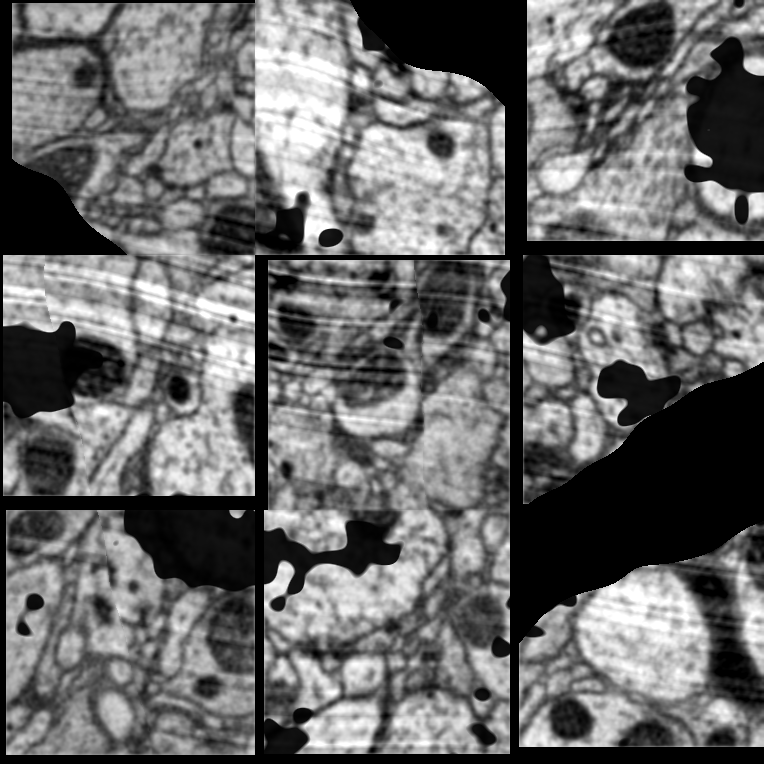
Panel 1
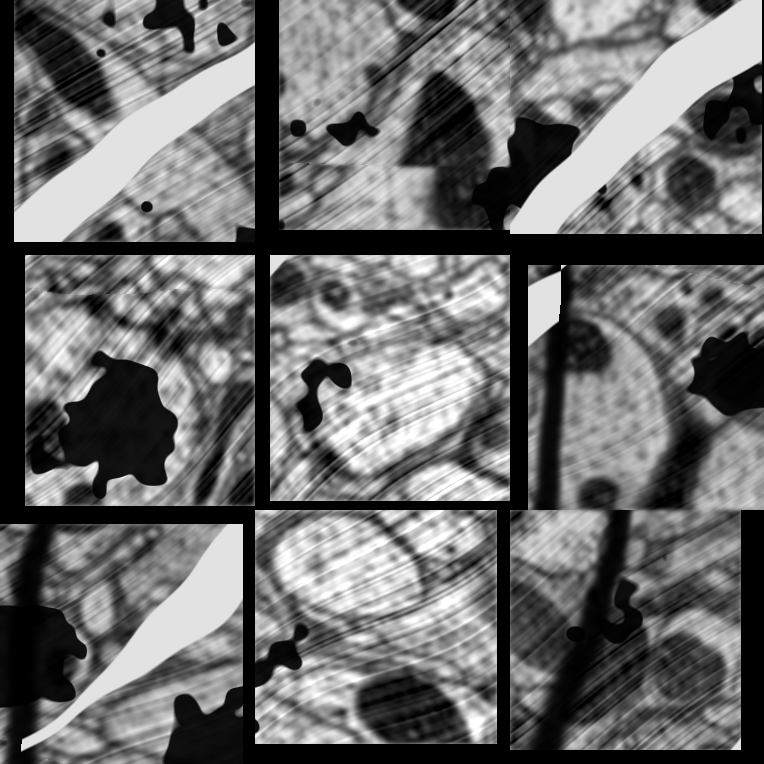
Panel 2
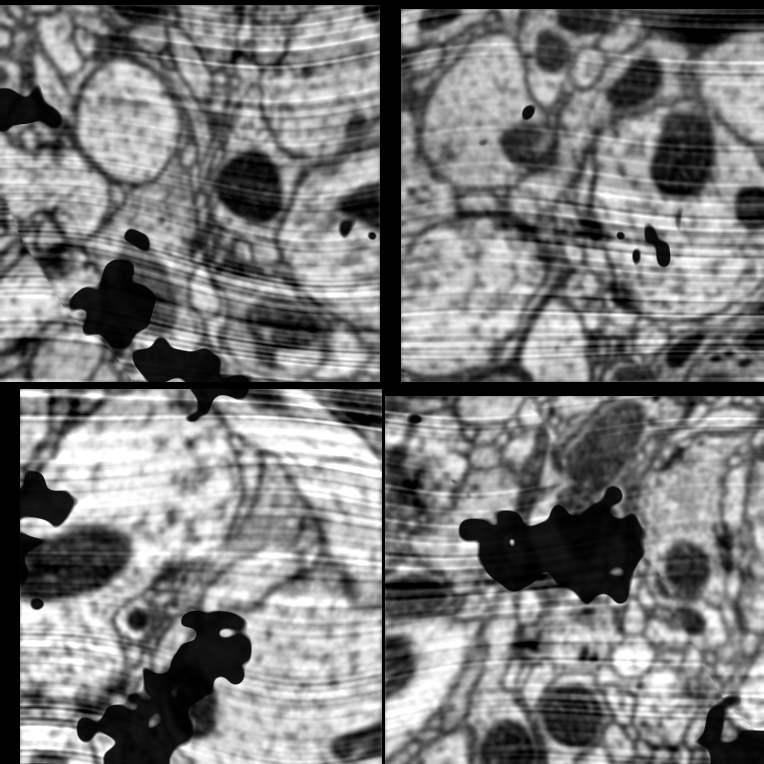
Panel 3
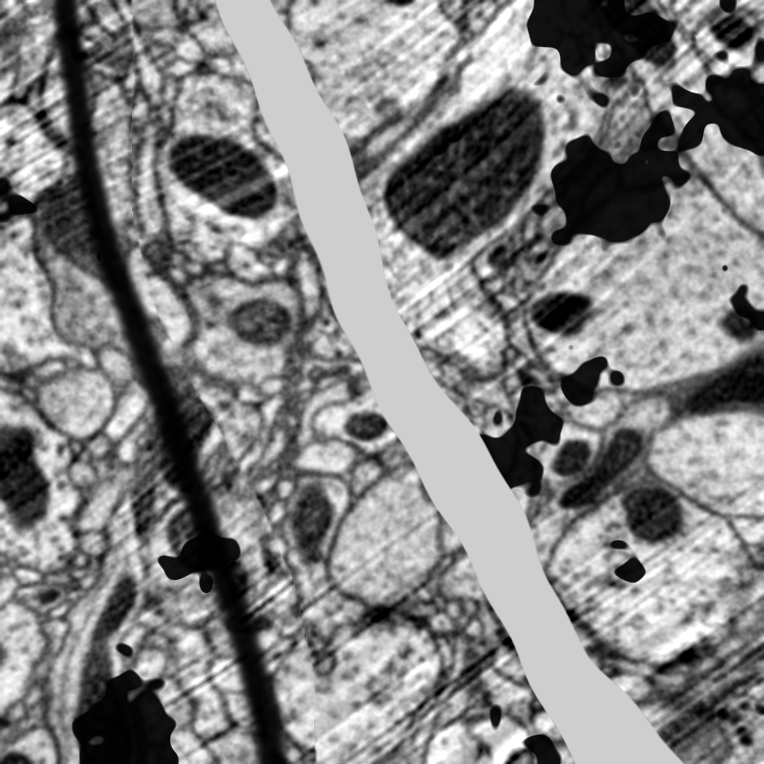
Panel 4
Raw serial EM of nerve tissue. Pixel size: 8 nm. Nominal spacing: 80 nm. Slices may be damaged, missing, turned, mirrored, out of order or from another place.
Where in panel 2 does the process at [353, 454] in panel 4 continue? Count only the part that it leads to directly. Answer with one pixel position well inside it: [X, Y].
[98, 617]

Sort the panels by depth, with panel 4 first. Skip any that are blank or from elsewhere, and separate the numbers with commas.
4, 2, 3, 1

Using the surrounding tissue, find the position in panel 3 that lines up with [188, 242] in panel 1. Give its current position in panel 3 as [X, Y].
[599, 761]

